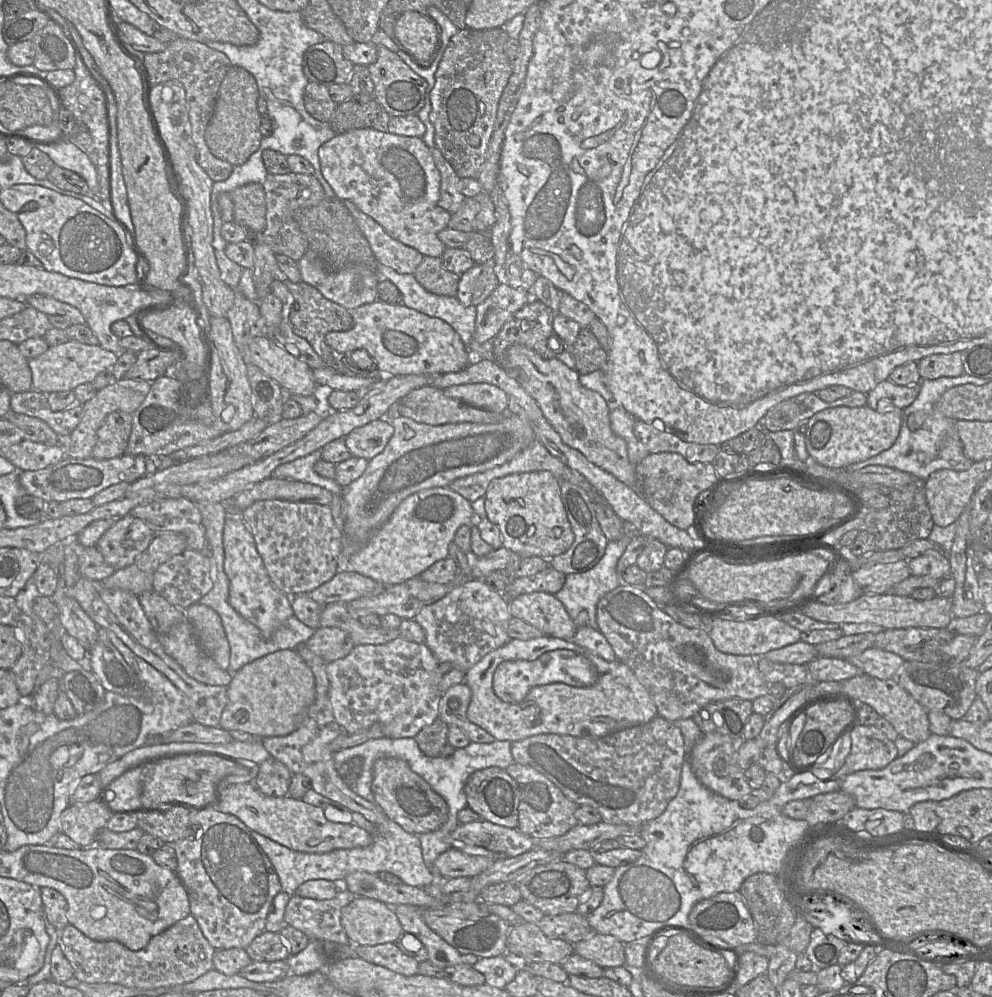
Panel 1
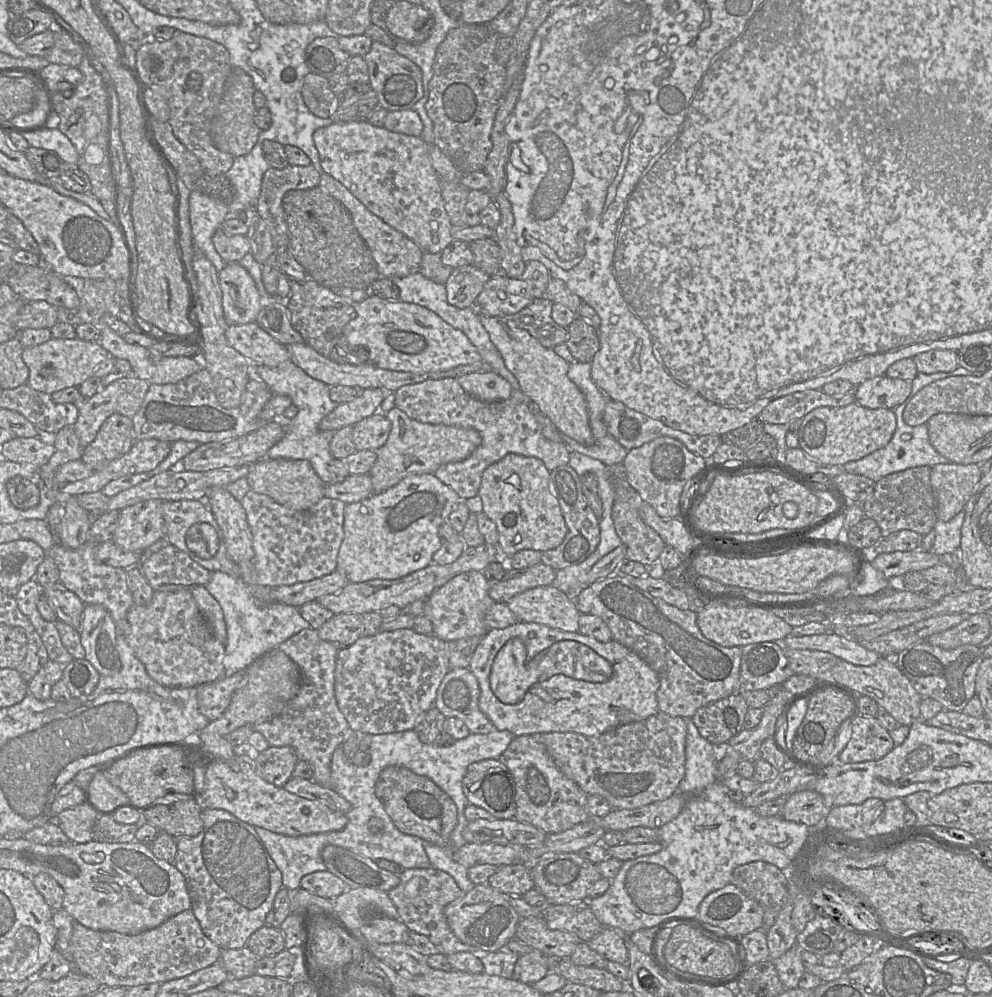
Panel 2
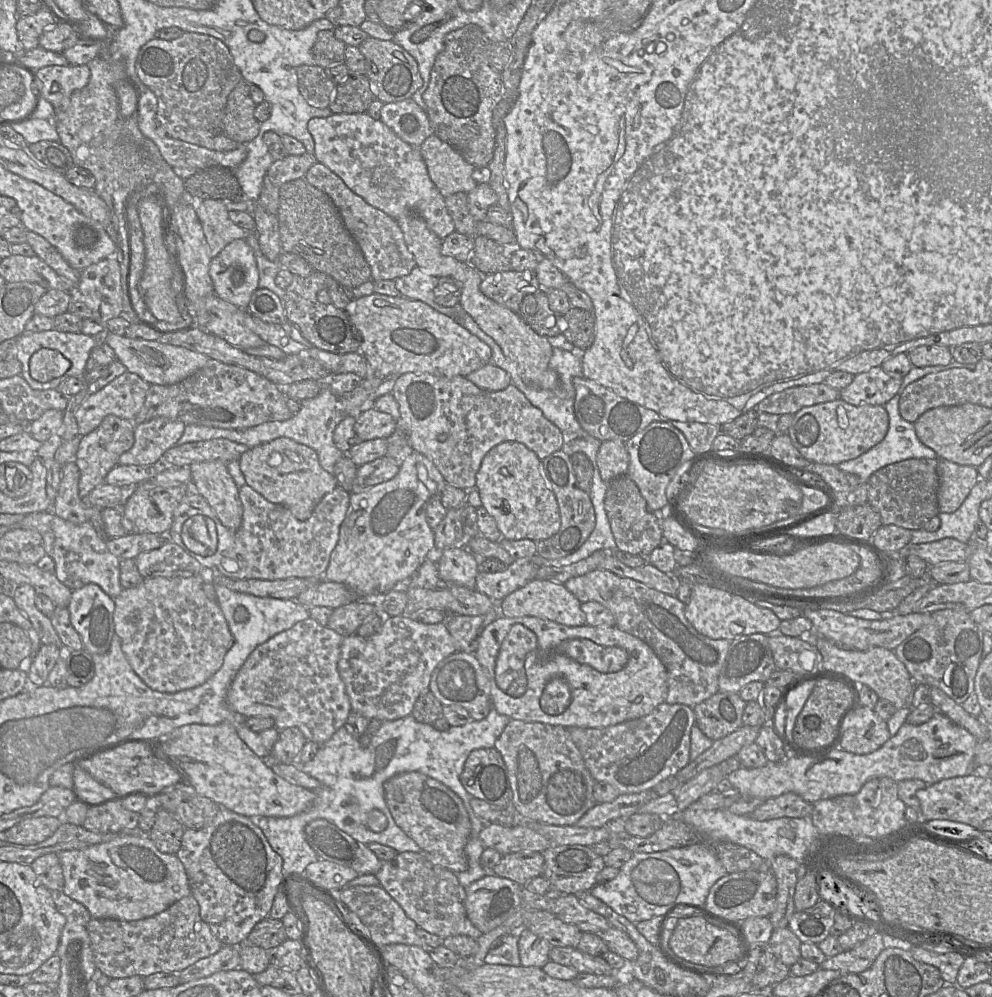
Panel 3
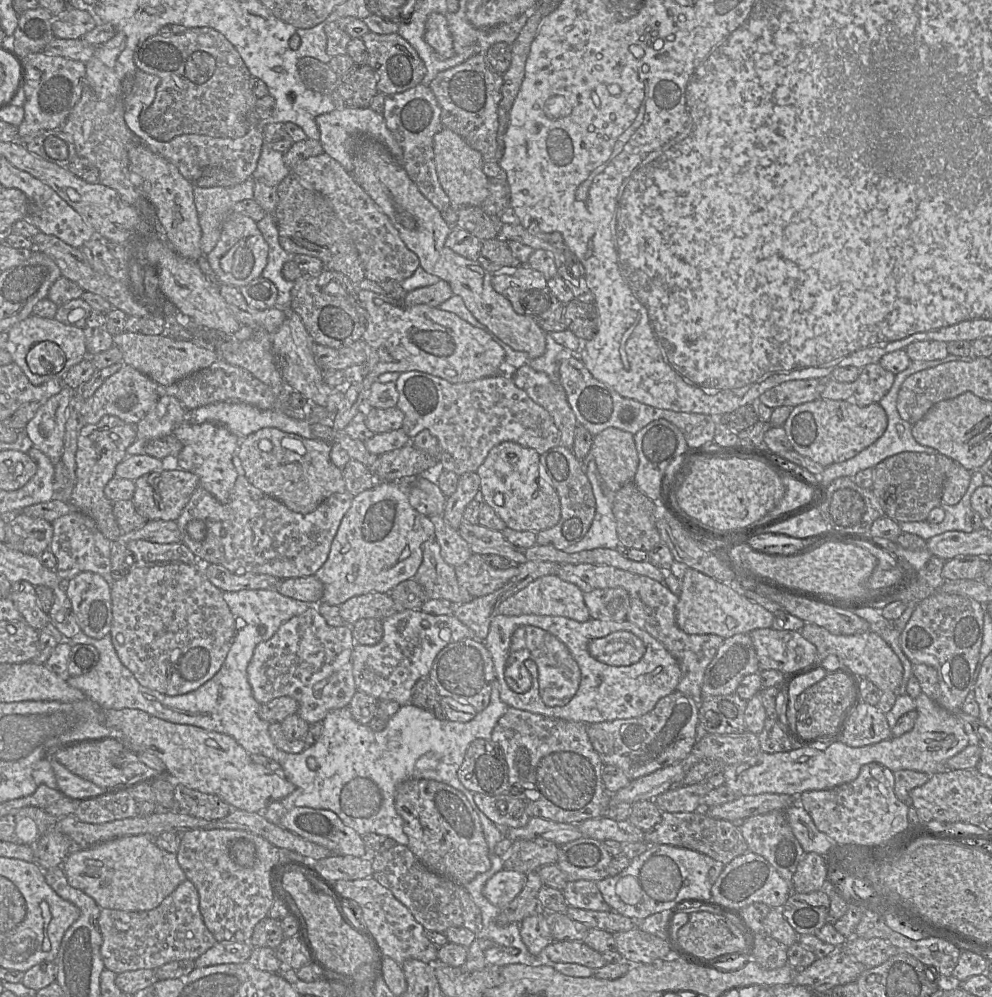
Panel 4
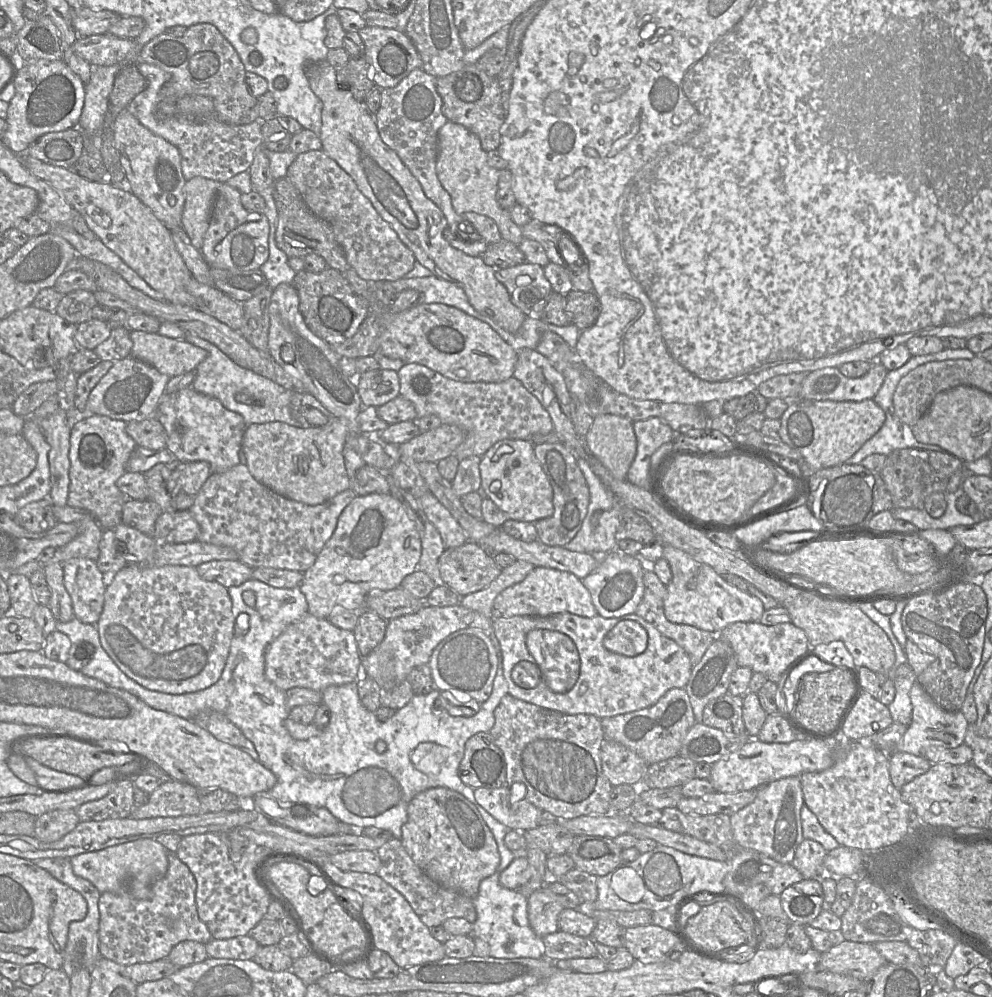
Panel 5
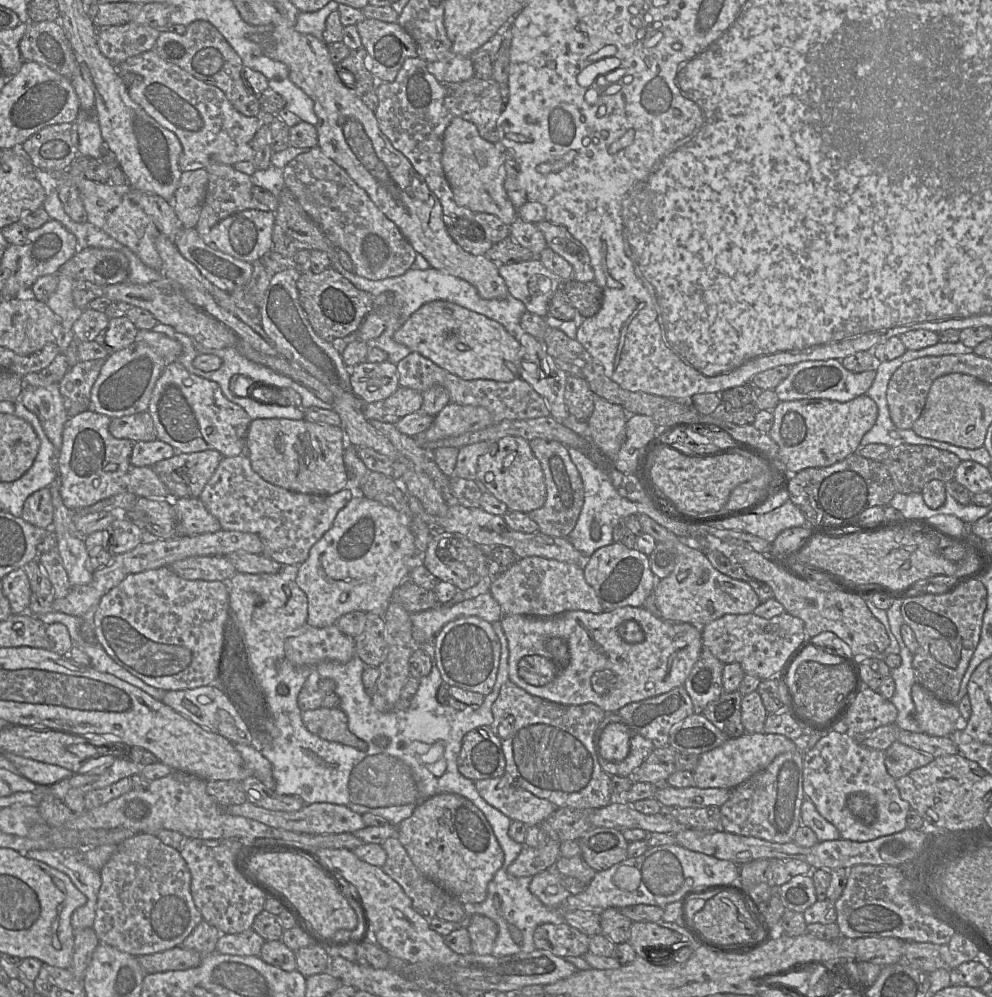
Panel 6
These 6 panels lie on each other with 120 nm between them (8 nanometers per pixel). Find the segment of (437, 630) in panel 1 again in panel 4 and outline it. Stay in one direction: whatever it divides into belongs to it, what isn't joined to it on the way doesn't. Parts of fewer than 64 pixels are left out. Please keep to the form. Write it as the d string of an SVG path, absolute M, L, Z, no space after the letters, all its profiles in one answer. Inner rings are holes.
M433 515L429 519L433 524L434 536L440 545L445 562L452 567L466 562L472 551L459 532L445 521L443 515Z

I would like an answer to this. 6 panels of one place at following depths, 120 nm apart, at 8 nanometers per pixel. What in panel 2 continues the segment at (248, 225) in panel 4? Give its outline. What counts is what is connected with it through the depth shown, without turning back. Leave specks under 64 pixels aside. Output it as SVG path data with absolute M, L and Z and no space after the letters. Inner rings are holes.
M231 262L218 272L222 290L222 305L229 324L256 322L261 296L248 271L239 263Z

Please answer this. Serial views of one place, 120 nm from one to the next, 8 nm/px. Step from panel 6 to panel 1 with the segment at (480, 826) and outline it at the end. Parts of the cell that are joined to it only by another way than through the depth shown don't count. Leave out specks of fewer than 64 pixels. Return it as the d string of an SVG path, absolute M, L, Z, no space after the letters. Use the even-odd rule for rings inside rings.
M379 757L373 764L372 773L371 789L375 804L406 832L413 834L433 832L447 821L449 807L444 798L416 774L405 760L397 757Z

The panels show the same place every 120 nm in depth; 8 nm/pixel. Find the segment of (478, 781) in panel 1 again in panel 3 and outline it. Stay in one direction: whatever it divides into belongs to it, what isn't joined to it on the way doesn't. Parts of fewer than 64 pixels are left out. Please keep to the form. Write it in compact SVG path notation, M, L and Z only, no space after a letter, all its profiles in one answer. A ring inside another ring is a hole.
M495 747L473 750L466 759L460 781L473 798L500 809L512 806L508 771Z

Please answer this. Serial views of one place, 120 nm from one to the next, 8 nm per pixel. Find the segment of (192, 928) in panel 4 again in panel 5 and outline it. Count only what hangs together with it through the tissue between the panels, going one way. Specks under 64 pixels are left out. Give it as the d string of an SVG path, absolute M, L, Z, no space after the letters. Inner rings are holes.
M169 852L168 870L165 876L151 886L148 899L136 899L128 892L130 880L126 880L120 892L104 892L99 898L99 951L104 958L122 966L153 962L168 957L172 948L180 942L192 940L207 944L213 939L206 924L200 920L195 900L197 883L194 875L176 855Z

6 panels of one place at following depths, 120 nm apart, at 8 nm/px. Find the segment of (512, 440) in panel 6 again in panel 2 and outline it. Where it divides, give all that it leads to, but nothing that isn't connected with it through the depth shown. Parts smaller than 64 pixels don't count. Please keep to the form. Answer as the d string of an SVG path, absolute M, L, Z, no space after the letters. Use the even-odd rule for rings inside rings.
M510 453L488 466L483 472L479 496L482 498L483 512L497 527L498 549L506 562L520 550L532 549L540 552L558 547L567 534L567 525L559 501L550 491L550 471L538 458Z

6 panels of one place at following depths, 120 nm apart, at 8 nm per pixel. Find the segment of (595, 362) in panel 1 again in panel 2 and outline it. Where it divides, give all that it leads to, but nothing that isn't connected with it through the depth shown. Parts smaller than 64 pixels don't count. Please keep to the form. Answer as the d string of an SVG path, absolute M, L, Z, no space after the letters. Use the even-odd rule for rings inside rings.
M576 315L567 327L565 343L576 361L591 363L600 348L598 330L584 318Z

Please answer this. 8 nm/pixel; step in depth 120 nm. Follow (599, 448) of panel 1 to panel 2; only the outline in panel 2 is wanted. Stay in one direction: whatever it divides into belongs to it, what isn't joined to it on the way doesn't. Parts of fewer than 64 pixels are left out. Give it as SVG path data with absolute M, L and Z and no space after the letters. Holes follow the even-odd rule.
M480 314L480 321L528 400L535 404L560 432L580 443L591 442L592 431L586 399L568 378L569 363L553 349L544 347L526 330L518 327L511 317Z

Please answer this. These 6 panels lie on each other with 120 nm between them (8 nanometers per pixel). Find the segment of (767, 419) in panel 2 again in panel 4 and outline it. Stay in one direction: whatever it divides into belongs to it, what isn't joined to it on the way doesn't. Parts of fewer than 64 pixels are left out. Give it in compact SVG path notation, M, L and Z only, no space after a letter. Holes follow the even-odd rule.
M790 380L764 392L759 401L771 409L780 406L796 407L820 398L821 392L821 380Z

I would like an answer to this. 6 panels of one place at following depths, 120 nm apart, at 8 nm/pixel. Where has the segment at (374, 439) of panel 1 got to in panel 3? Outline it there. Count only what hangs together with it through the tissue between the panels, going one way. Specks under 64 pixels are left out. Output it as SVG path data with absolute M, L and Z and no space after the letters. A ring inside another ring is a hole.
M367 405L357 415L354 431L362 441L388 439L397 428L397 421L389 414Z

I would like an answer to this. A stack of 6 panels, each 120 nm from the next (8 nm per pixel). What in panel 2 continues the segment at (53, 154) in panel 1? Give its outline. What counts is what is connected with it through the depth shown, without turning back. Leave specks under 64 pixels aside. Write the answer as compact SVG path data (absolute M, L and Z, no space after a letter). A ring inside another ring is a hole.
M43 127L34 132L21 133L21 135L31 147L52 150L70 165L76 165L78 162L79 154L76 148L58 128Z

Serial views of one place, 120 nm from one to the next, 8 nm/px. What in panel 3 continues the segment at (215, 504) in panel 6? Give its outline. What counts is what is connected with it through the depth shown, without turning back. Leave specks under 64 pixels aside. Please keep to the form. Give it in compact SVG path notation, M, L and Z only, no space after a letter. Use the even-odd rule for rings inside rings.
M247 484L240 487L238 492L243 508L242 524L238 530L231 531L222 525L205 498L195 491L190 491L174 510L173 523L166 534L167 540L176 543L197 560L206 573L218 572L237 580L322 578L331 553L338 543L340 527L349 510L351 493L336 487L320 500L307 520L299 521L289 509L268 501Z

